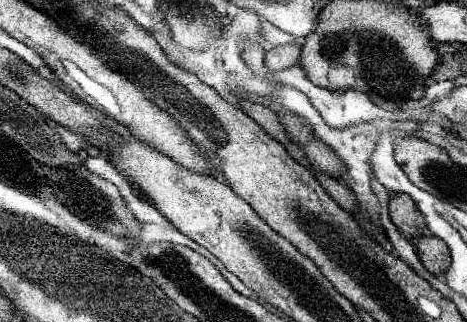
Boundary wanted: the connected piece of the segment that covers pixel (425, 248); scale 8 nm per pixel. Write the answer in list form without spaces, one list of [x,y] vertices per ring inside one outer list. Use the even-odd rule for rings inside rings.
[[[417,236],[411,242],[413,242],[423,266],[431,274],[443,274],[443,270],[449,268],[449,264],[451,264],[449,248],[443,240],[435,238],[435,236]]]

